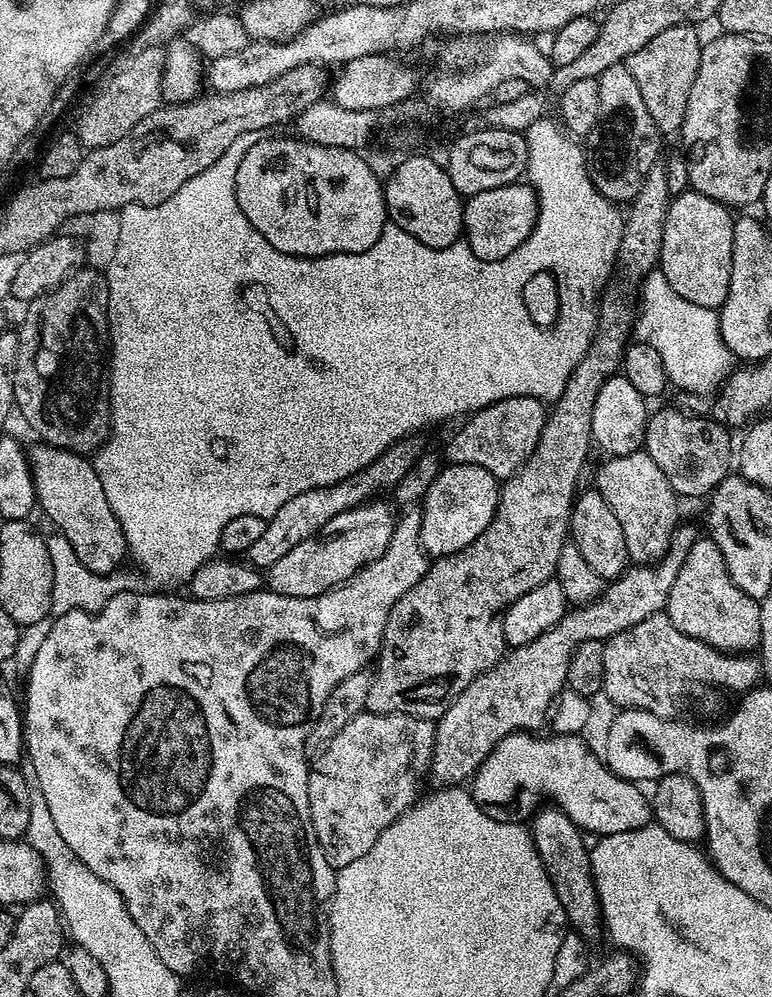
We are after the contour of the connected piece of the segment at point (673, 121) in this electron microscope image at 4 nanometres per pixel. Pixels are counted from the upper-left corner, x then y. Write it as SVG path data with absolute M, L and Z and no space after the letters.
M691 24L670 26L670 30L662 30L662 34L650 38L642 50L627 58L630 74L634 74L634 82L638 82L638 90L642 93L642 102L646 102L654 126L658 126L662 134L679 133L686 118L686 101L690 99L690 86L694 86L694 74L698 74L700 65L702 39L696 32L699 31Z

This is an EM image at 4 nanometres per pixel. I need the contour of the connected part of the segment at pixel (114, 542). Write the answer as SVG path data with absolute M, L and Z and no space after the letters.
M43 442L29 447L26 455L39 511L44 511L56 527L53 529L70 542L78 562L82 562L86 570L100 575L113 573L122 558L125 559L127 544L118 518L114 510L110 510L106 490L102 490L102 482L98 482L95 463L87 455Z

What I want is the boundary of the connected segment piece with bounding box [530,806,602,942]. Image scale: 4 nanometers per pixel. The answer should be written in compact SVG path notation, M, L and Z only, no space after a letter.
M548 806L545 812L537 811L530 821L530 831L534 846L542 858L542 866L554 886L554 894L558 894L558 902L562 902L565 921L570 925L571 931L577 932L589 942L595 941L595 936L602 932L602 911L592 873L592 854L589 845L584 845L585 833L566 813L555 806Z

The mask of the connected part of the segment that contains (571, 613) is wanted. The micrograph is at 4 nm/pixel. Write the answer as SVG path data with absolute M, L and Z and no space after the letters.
M677 527L668 553L655 566L629 567L605 587L593 604L565 611L555 628L534 638L534 642L505 651L496 665L474 678L470 686L458 694L446 714L435 721L430 776L437 780L437 785L460 786L471 781L480 764L492 753L494 746L502 742L502 738L521 730L543 729L540 727L549 719L554 701L565 691L570 654L574 654L579 644L587 640L606 642L614 634L638 626L642 618L650 618L667 609L674 578L678 578L678 570L682 562L686 562L690 546L694 546L698 539L698 532L684 527Z

